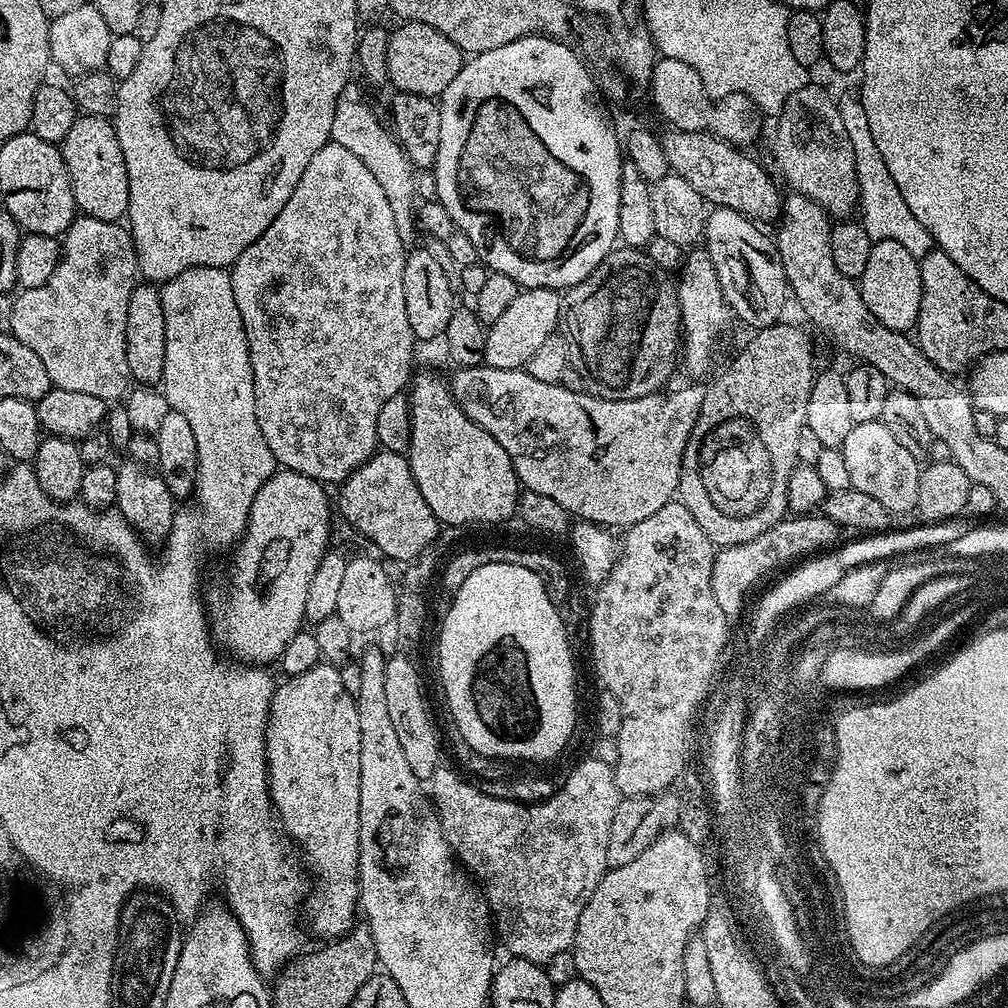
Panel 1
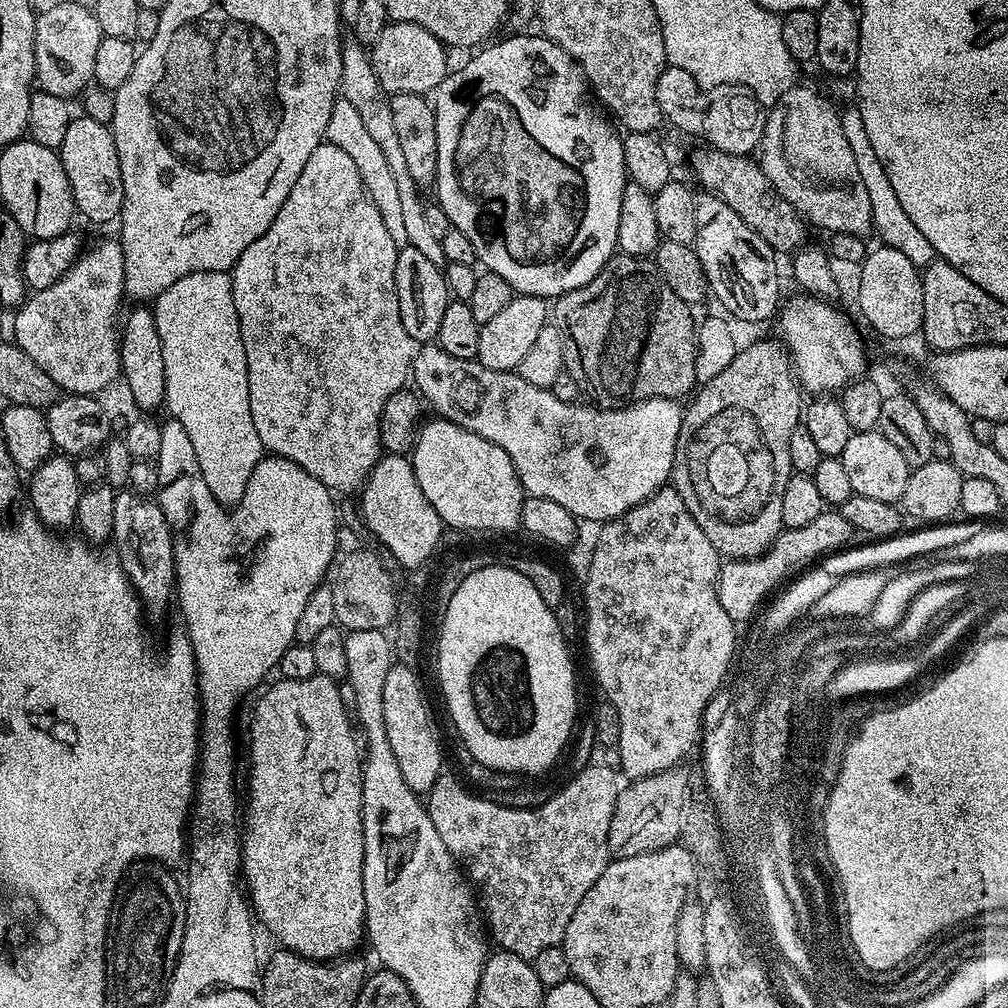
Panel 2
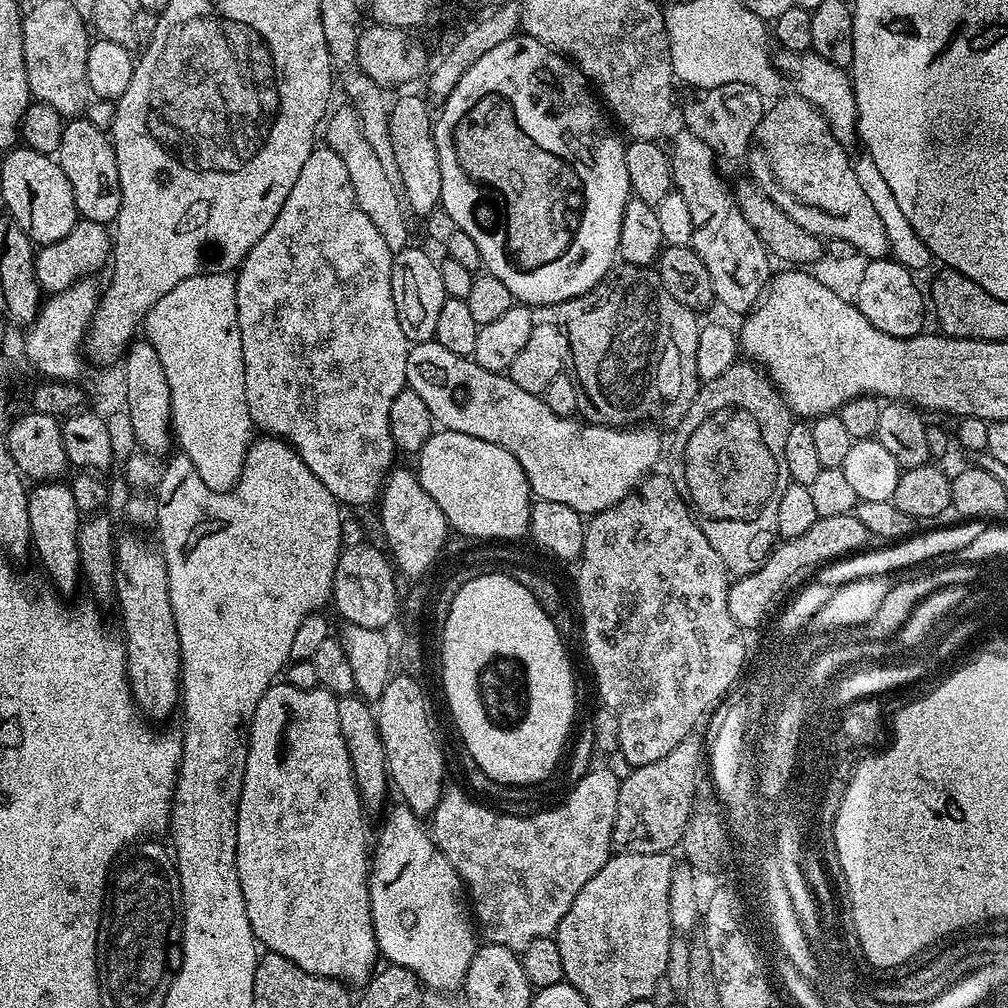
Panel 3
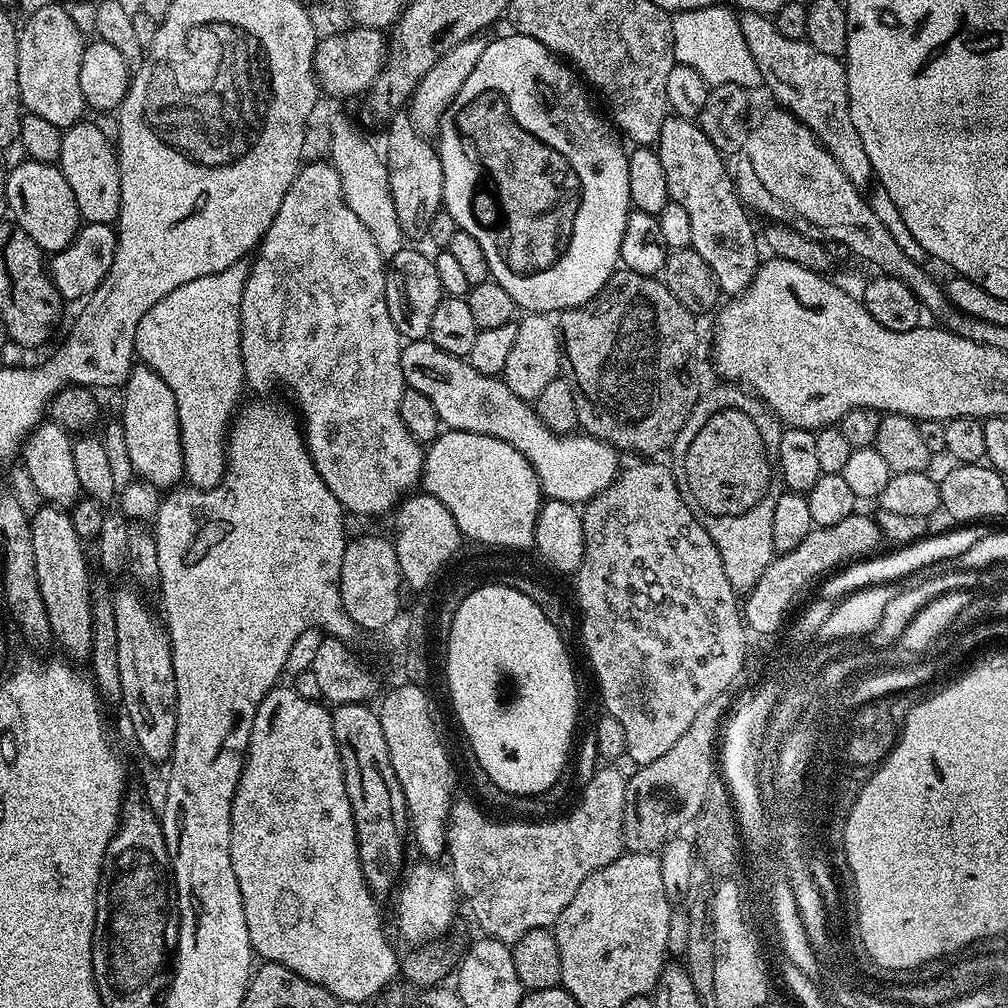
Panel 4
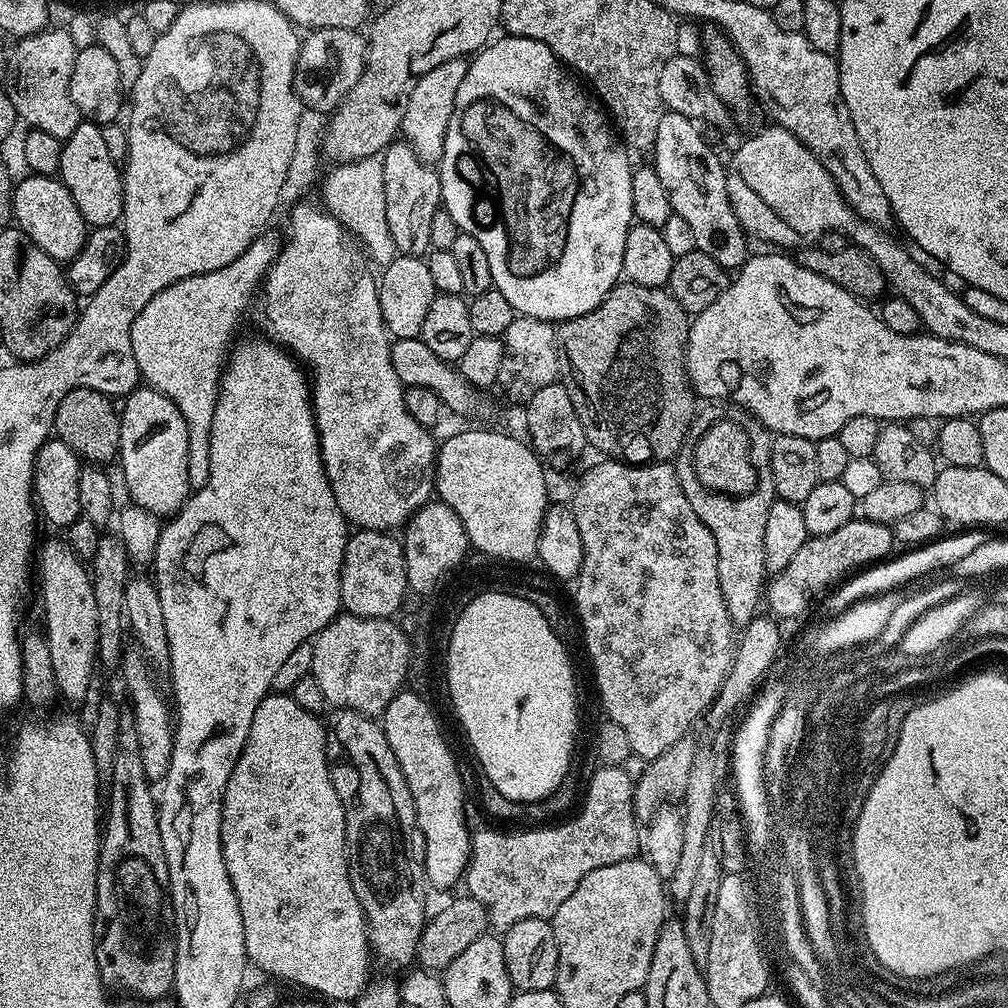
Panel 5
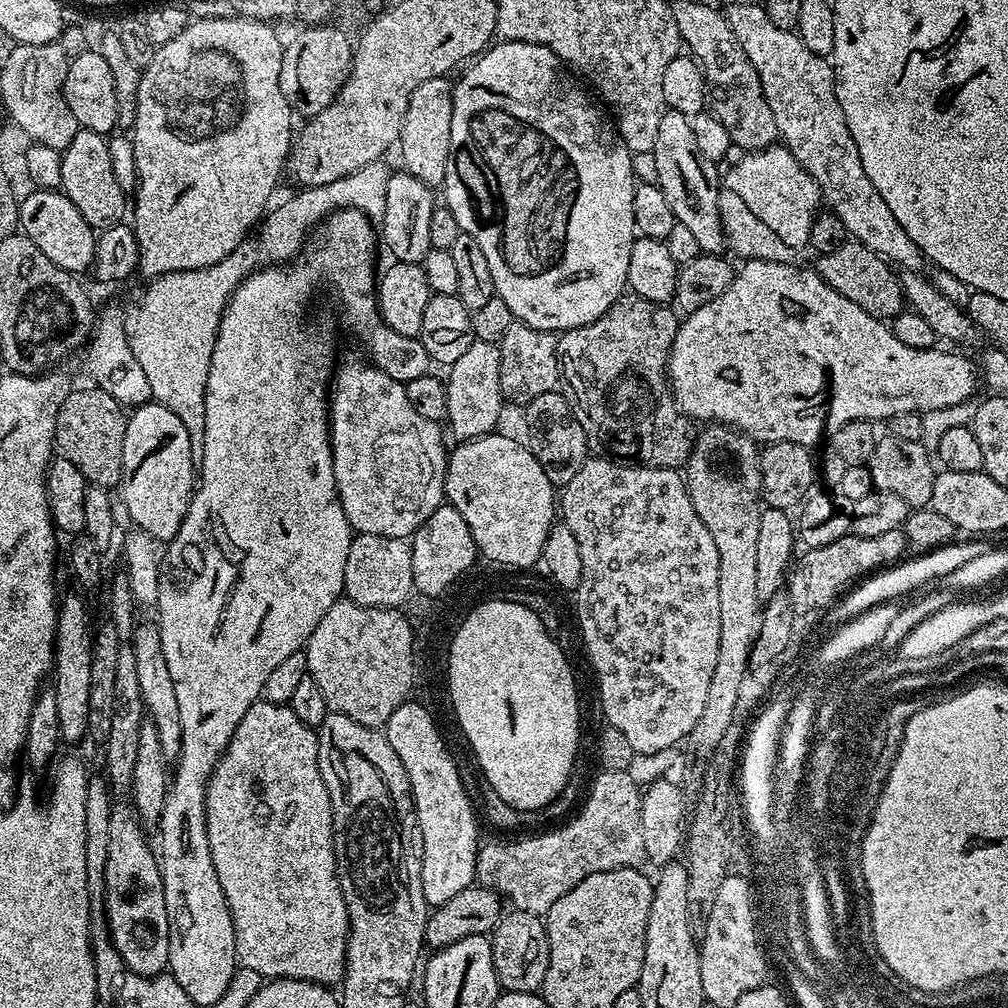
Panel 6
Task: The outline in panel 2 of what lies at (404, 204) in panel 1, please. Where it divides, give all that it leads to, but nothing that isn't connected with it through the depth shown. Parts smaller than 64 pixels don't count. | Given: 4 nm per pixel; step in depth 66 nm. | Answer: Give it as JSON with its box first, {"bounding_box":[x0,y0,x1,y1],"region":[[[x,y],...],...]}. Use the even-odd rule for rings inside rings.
{"bounding_box":[326,98,408,246],"region":[[[343,98],[337,99],[336,105],[332,108],[326,140],[327,143],[346,150],[346,154],[350,154],[350,158],[354,158],[354,166],[358,166],[358,174],[362,174],[364,179],[364,188],[367,189],[368,196],[374,202],[374,206],[378,206],[378,210],[382,214],[382,222],[386,222],[386,230],[390,230],[390,238],[394,238],[394,242],[398,246],[407,245],[408,239],[406,238],[398,185],[394,182],[393,175],[390,174],[389,163],[386,162],[381,147],[370,138],[361,115],[350,102]]]}

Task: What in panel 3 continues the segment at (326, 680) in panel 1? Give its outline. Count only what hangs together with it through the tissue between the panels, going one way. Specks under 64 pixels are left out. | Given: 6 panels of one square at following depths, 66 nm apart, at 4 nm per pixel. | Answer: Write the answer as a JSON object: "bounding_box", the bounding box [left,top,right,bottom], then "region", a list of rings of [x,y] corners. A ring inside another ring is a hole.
{"bounding_box":[236,682,378,985],"region":[[[273,682],[262,694],[258,710],[254,710],[252,726],[248,729],[248,757],[246,774],[242,782],[242,794],[238,802],[236,819],[236,869],[242,886],[242,898],[246,902],[246,918],[250,918],[250,930],[267,951],[290,958],[294,966],[302,966],[310,974],[334,978],[349,985],[363,985],[377,967],[378,949],[370,910],[370,832],[364,821],[366,809],[360,800],[354,770],[350,762],[350,750],[346,750],[346,738],[342,738],[342,725],[338,722],[338,696],[328,688],[298,690],[286,682]]]}

